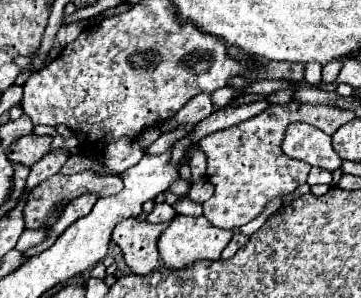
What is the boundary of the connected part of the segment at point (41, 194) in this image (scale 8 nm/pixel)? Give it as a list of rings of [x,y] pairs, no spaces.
[[[85,170],[85,172],[79,172],[79,174],[71,174],[71,176],[61,176],[61,174],[55,174],[51,176],[49,180],[41,182],[31,194],[29,194],[29,202],[25,206],[25,228],[39,228],[41,224],[47,224],[47,226],[53,226],[59,212],[55,210],[59,202],[67,204],[69,200],[85,194],[85,192],[91,192],[91,194],[99,194],[99,196],[111,196],[111,194],[117,194],[121,190],[121,178],[119,176],[99,176],[95,174],[93,170]]]

